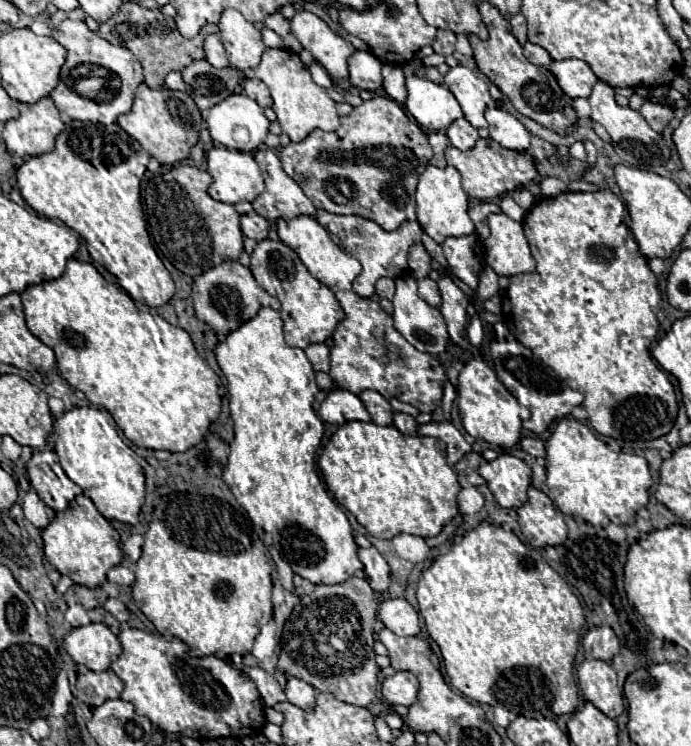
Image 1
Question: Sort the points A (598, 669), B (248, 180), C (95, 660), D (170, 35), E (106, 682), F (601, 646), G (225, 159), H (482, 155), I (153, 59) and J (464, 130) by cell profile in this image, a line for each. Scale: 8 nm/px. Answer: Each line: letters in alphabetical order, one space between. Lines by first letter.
A
B G
C
D I
E
F
H
J

